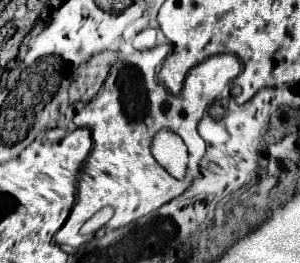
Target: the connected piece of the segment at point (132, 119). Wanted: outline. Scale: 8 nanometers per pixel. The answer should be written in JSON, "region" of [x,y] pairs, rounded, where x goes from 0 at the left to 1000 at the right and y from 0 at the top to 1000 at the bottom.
{"region":[[[513,179],[487,194],[400,202],[400,224],[367,255],[367,285],[353,293],[327,361],[253,422],[247,475],[300,490],[313,551],[273,627],[273,650],[260,658],[260,734],[233,825],[180,894],[193,932],[273,932],[287,901],[267,894],[267,863],[353,779],[373,779],[387,802],[373,840],[353,856],[367,871],[393,871],[420,840],[453,840],[620,726],[633,688],[593,688],[553,665],[553,650],[540,650],[540,635],[527,635],[500,589],[500,513],[513,513],[527,483],[580,483],[613,513],[613,536],[647,536],[647,681],[660,673],[660,620],[687,559],[660,513],[660,468],[673,445],[647,445],[640,460],[640,445],[600,445],[593,422],[567,422],[573,354],[527,300],[540,224],[540,202],[513,209]]]}

